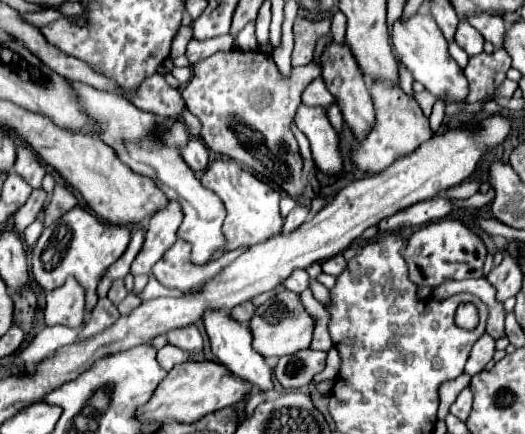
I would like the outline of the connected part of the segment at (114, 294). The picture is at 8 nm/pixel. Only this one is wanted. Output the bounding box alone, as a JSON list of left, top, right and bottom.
[108,280,128,306]

